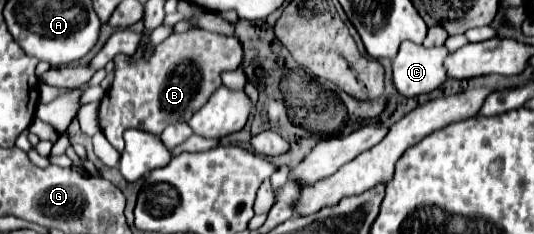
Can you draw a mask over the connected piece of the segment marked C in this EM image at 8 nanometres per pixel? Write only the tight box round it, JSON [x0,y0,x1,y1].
[393,41,447,97]

